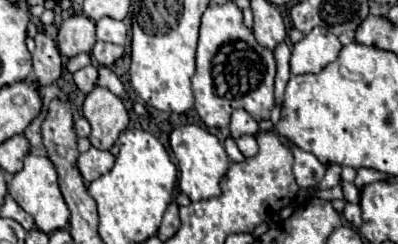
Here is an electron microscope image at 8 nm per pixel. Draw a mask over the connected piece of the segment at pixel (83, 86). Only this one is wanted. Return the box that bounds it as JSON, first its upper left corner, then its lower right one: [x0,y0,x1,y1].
[74,66,98,94]

